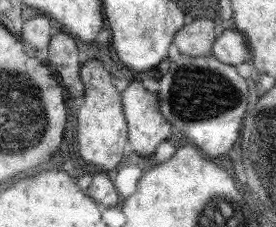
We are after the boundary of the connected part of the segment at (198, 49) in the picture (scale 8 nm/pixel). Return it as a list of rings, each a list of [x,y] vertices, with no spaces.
[[[199,20],[185,25],[176,33],[175,46],[186,57],[209,56],[217,36],[213,20]]]

